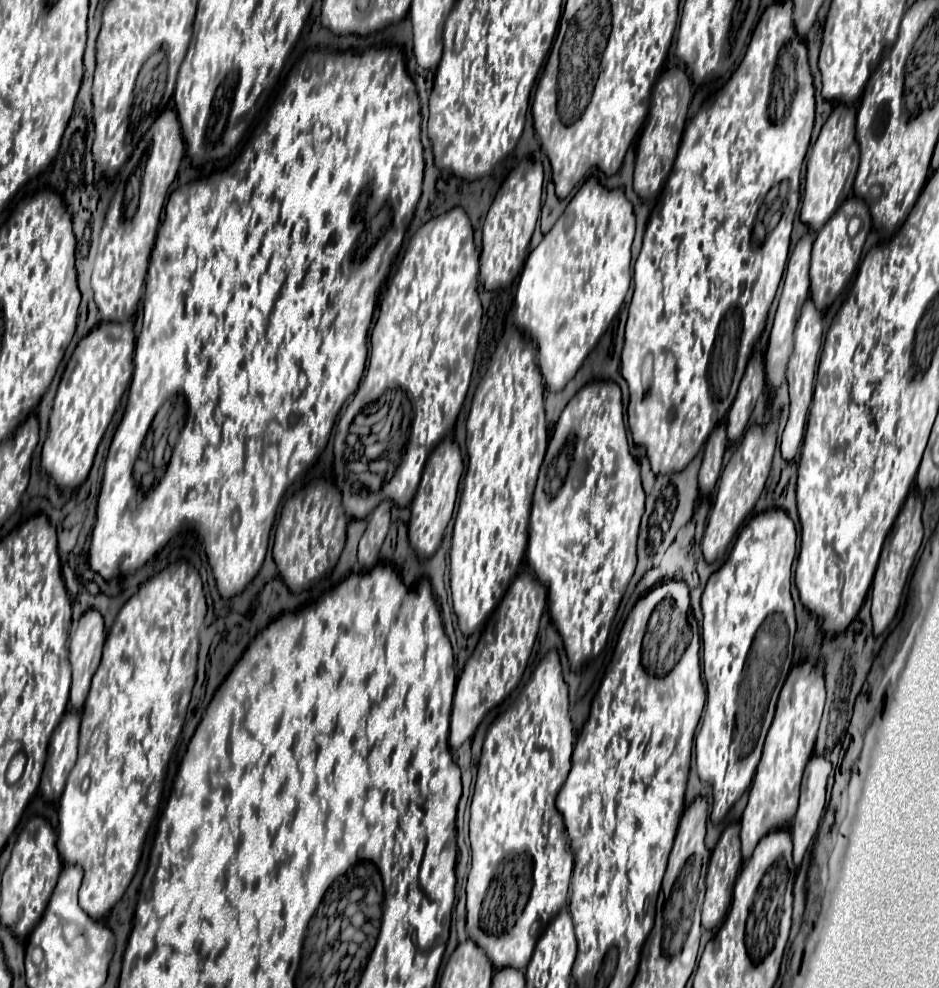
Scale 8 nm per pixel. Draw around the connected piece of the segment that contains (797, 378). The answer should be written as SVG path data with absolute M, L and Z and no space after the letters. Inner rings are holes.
M812 299L806 301L806 307L802 307L802 315L798 319L798 327L794 331L794 355L790 357L788 363L788 385L790 385L790 417L786 423L786 429L782 433L782 457L786 461L794 461L798 455L798 447L804 439L804 427L806 427L806 417L808 417L808 407L812 403L814 395L814 379L816 379L816 369L818 369L818 357L822 349L822 313L816 309Z

